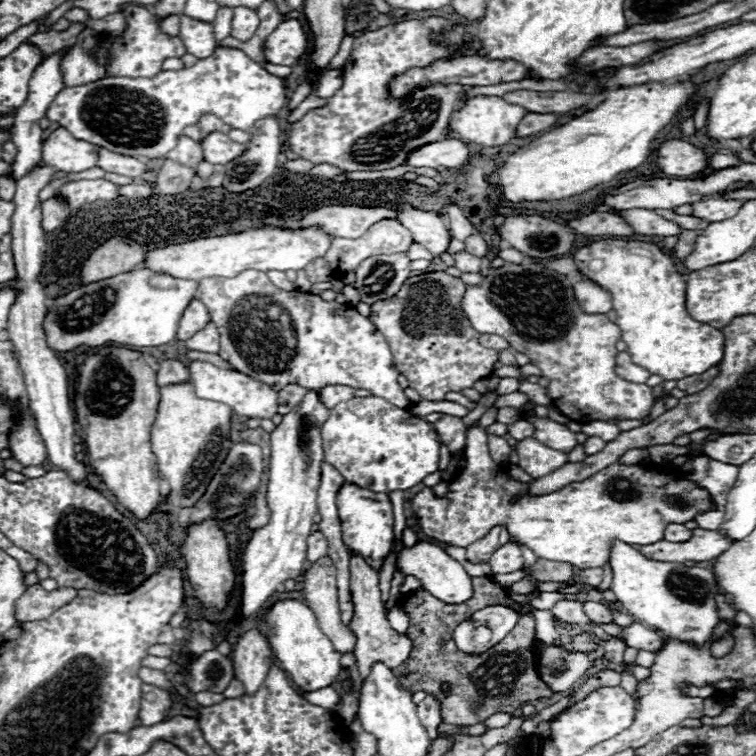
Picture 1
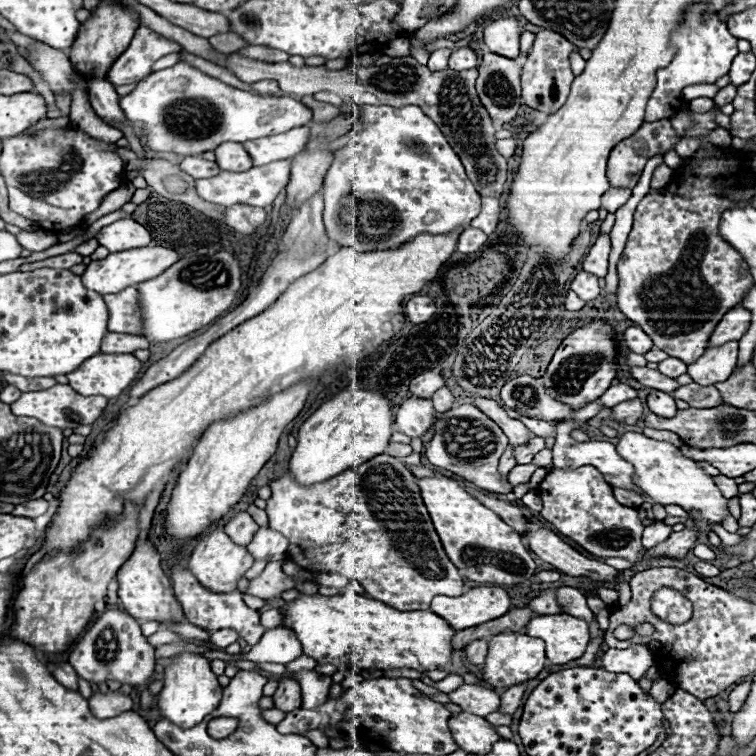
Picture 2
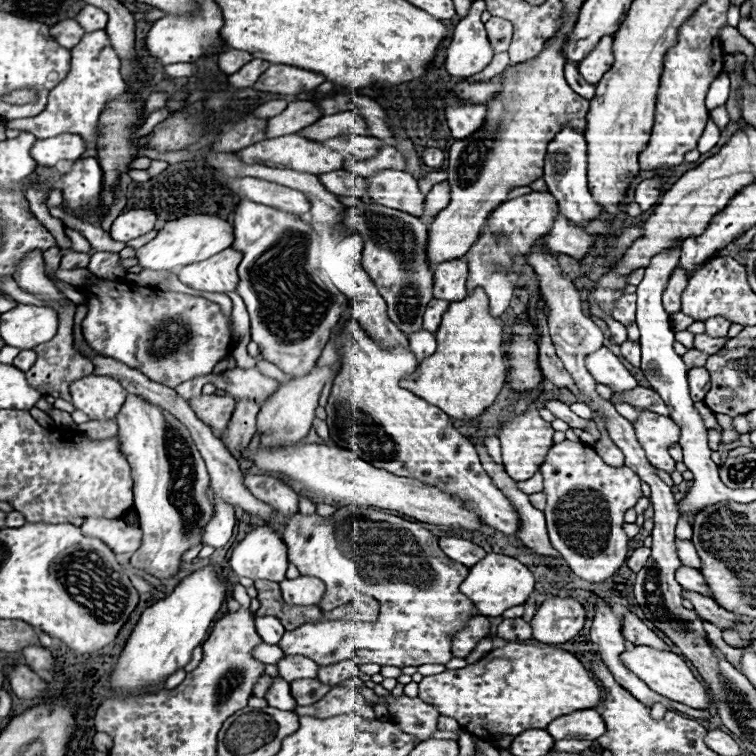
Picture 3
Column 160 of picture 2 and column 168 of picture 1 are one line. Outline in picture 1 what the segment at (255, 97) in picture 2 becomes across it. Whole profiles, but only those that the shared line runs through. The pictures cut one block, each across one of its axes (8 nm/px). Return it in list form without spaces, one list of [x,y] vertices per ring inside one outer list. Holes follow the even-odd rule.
[[[216,48],[206,60],[198,60],[194,66],[184,70],[162,70],[154,78],[128,78],[110,76],[92,84],[72,86],[60,90],[58,98],[50,104],[46,116],[52,122],[60,122],[62,128],[70,130],[76,138],[90,144],[114,150],[124,156],[144,156],[162,158],[176,148],[178,138],[186,126],[198,124],[202,114],[214,114],[236,130],[250,130],[258,120],[268,116],[278,116],[286,104],[286,86],[282,78],[268,74],[260,64],[250,60],[238,48]]]

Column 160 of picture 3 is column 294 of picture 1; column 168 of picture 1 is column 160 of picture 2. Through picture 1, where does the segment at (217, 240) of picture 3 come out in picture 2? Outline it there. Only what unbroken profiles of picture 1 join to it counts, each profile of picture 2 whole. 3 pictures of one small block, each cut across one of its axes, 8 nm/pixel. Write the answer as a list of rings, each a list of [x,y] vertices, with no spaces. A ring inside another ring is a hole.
[[[144,246],[144,248],[124,250],[124,252],[110,254],[104,260],[90,262],[88,270],[82,274],[82,282],[84,282],[84,286],[88,286],[88,290],[94,290],[102,296],[118,294],[124,288],[138,286],[140,282],[158,278],[160,274],[164,274],[164,270],[168,270],[168,266],[172,266],[178,260],[180,260],[180,254],[176,254],[176,250],[164,250],[164,246]]]

